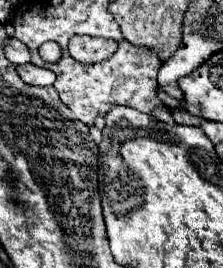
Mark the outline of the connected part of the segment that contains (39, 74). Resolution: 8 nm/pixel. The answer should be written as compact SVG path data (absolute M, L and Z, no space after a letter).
M33 63L17 65L17 73L27 85L39 85L39 87L49 87L55 83L55 73L45 69L45 67L35 67Z

